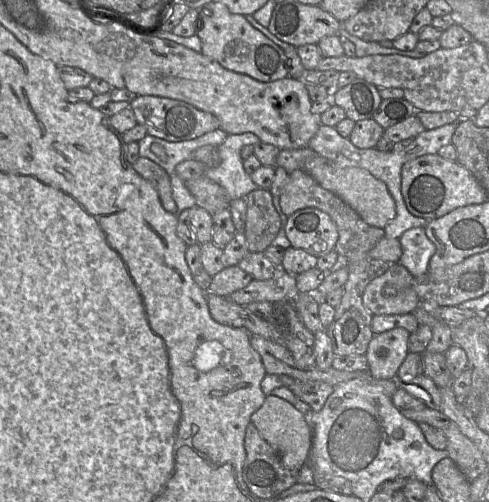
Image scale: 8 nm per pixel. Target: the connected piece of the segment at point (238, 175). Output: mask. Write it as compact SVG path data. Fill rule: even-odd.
M253 133L228 134L218 147L219 164L207 168L205 176L219 184L229 195L230 201L244 198L259 187L252 181L243 167L241 149L261 142Z

